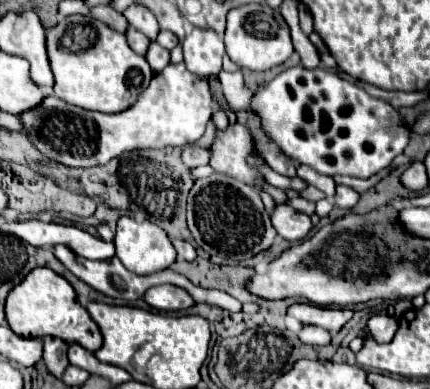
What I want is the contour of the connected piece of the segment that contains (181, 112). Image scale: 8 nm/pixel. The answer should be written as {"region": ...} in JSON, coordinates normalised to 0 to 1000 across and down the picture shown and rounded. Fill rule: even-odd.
{"region":[[[391,165],[353,201],[349,221],[321,247],[321,262],[288,288],[209,288],[116,242],[93,262],[93,278],[51,288],[47,308],[56,344],[107,406],[163,432],[209,432],[247,422],[298,386],[451,370],[474,344],[488,298],[493,242],[484,211],[447,195],[428,165]]]}

